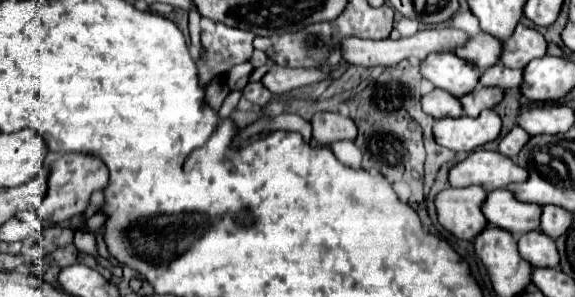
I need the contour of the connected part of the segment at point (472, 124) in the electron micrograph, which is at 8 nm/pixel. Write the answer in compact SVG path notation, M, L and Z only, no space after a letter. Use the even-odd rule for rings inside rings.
M483 110L477 118L443 116L435 120L433 136L437 144L453 152L473 152L475 148L495 140L501 130L501 118L493 110Z

